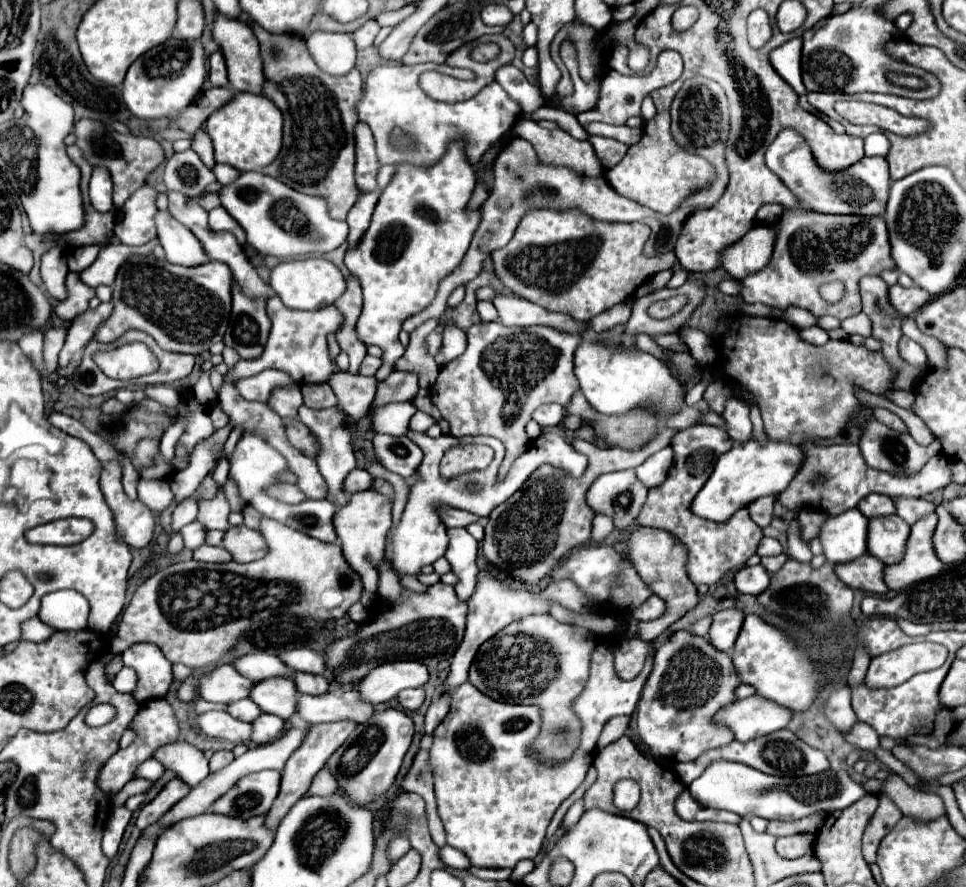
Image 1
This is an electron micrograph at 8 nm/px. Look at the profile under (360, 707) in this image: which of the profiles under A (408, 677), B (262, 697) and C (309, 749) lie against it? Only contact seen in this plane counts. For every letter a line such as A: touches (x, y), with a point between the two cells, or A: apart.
A: touches (362, 698)
B: touches (297, 706)
C: touches (333, 721)

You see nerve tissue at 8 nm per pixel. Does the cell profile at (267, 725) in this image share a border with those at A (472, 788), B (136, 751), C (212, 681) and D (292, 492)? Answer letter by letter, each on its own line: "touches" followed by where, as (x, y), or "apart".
A: apart
B: apart
C: apart
D: apart

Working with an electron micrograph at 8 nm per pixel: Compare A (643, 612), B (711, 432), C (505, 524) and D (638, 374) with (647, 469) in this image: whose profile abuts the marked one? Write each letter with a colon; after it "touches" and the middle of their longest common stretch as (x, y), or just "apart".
A: apart
B: touches (668, 469)
C: touches (651, 455)
D: apart

